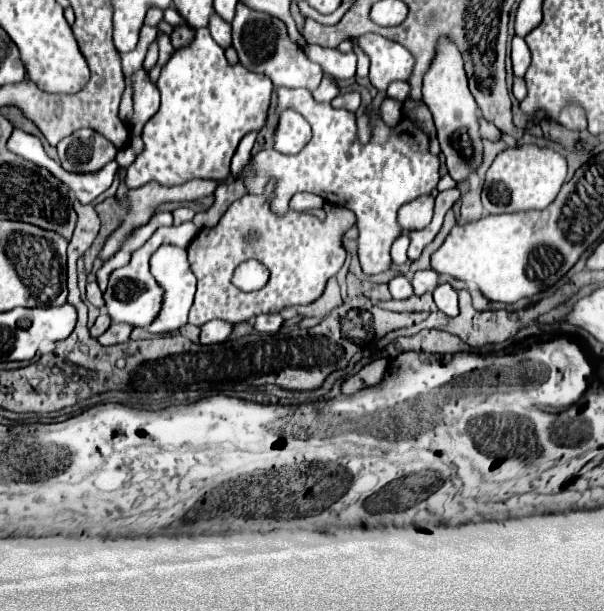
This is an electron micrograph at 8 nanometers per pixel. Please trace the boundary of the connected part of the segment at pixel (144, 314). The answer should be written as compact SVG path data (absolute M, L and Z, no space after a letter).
M188 221L188 223L182 223L178 227L160 227L140 249L136 249L132 253L132 259L128 265L116 269L112 275L110 275L110 281L108 281L108 289L104 291L104 301L106 301L106 311L110 315L110 319L114 323L128 323L132 327L148 327L156 313L160 311L160 301L162 301L162 289L156 285L154 277L150 275L150 267L148 267L148 259L150 255L164 243L172 243L172 245L180 245L180 247L186 247L194 235L198 233L198 227Z

